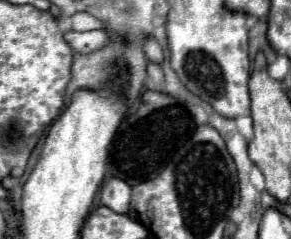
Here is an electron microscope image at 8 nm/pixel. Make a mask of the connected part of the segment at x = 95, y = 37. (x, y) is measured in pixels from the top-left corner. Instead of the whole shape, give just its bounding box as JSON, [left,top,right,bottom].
[65,30,109,54]

